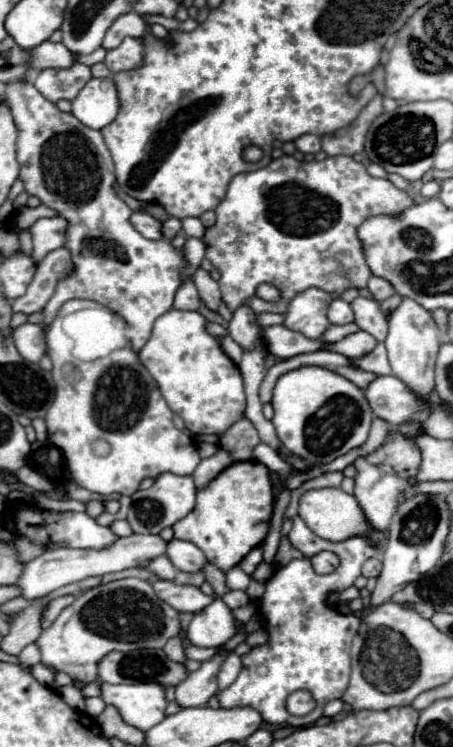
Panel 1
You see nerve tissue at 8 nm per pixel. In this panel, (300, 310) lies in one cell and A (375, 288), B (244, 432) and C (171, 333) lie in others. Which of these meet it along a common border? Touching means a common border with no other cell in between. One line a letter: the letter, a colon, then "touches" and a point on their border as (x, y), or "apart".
A: apart
B: apart
C: apart

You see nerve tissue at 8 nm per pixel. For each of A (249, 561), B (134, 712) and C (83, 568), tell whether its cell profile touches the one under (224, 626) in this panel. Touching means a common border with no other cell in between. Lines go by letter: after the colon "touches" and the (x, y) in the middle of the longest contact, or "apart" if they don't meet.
A: apart
B: apart
C: apart

